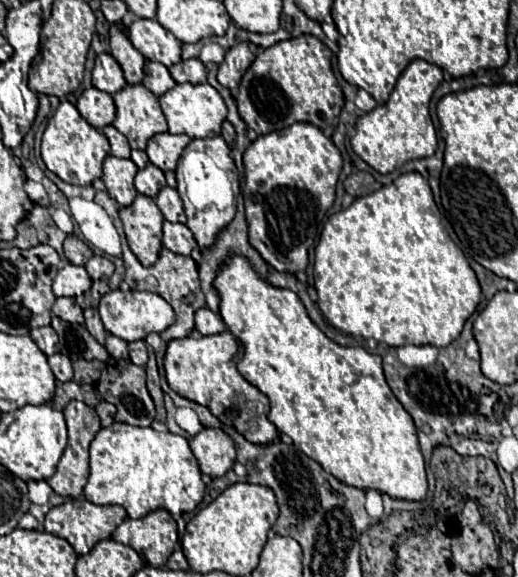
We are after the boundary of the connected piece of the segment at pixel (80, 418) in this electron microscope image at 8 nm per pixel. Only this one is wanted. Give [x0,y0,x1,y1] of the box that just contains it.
[48,401,102,499]

